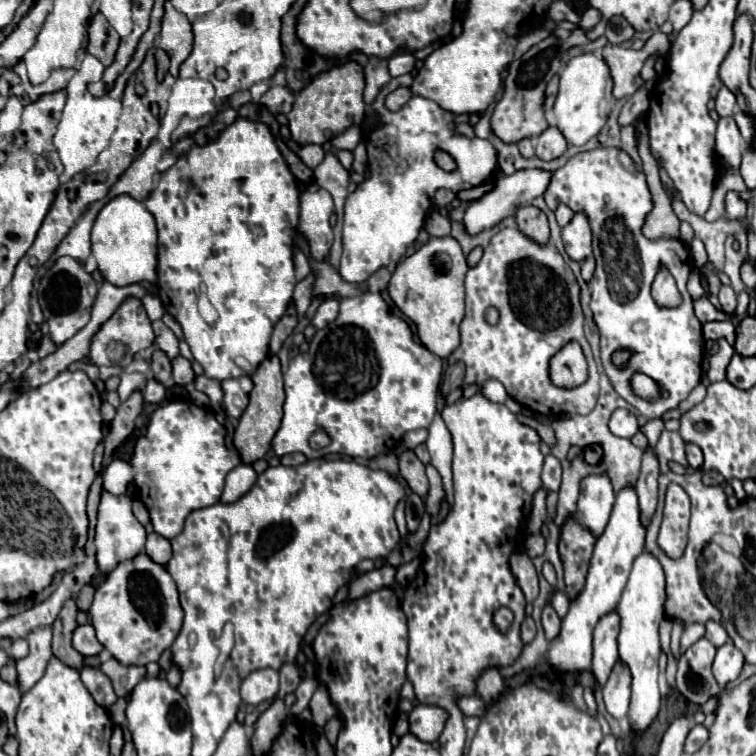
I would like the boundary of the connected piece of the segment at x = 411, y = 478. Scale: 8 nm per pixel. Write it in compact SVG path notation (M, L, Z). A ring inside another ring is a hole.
M406 449L404 453L400 453L398 457L400 461L400 475L406 479L408 487L420 495L422 499L428 495L429 482L425 473L425 465L420 463L420 459L412 449Z

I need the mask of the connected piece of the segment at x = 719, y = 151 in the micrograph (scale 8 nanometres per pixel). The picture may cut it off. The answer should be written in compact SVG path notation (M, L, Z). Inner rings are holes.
M724 117L718 121L714 149L724 167L738 169L740 157L742 157L746 145L744 145L744 137L740 137L740 131L736 129L736 123L732 117Z

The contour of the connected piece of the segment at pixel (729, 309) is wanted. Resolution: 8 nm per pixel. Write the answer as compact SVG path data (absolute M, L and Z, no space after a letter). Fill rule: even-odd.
M722 285L722 287L720 287L720 293L718 293L718 301L720 301L722 311L724 311L726 315L734 313L734 309L736 309L736 293L732 291L732 287Z

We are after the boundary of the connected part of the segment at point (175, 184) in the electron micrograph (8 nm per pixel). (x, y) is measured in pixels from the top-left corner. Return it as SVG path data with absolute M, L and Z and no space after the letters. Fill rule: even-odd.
M236 119L230 127L226 127L220 137L204 147L192 145L192 149L184 155L178 157L176 165L170 167L166 173L162 173L158 187L150 193L148 201L144 201L146 209L154 215L156 225L158 225L158 287L160 287L160 299L166 307L166 311L182 325L184 329L184 339L190 345L190 351L194 355L194 359L204 367L204 375L216 381L224 381L224 379L232 379L232 377L242 377L248 375L248 371L240 369L236 365L236 357L244 357L250 363L250 371L254 371L260 361L264 357L268 357L268 343L270 343L270 335L272 329L276 325L276 321L284 315L290 299L292 299L292 291L296 285L296 277L294 277L294 263L292 263L292 247L294 247L294 235L296 235L296 227L298 227L298 211L300 211L300 199L298 199L298 187L296 181L286 165L286 161L282 159L274 137L268 129L268 125L258 123L258 121L248 121L248 119ZM206 289L206 295L210 299L210 303L218 309L220 319L216 321L214 327L208 327L204 323L204 319L198 313L196 307L196 299L200 295L200 291Z

